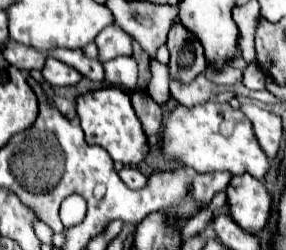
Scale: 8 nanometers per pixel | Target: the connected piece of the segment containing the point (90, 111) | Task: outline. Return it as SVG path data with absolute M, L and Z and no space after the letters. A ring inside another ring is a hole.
M104 86L104 88L98 88L94 92L86 92L86 94L76 98L76 112L78 112L78 118L80 118L80 128L84 130L86 142L102 146L114 162L122 162L124 166L138 166L146 158L148 140L146 140L146 134L142 134L142 126L140 126L136 114L134 114L134 108L130 104L130 96L124 94L124 90L120 90L116 86Z

